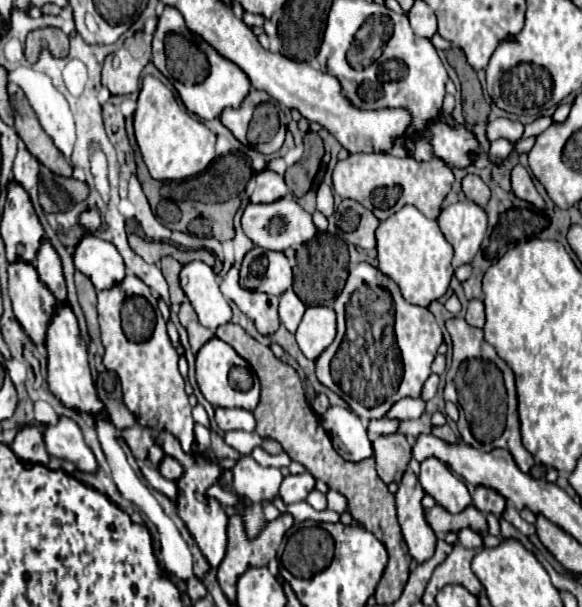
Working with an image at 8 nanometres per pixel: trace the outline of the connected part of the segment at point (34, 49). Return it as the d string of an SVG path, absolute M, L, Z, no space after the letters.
M44 28L44 30L30 32L26 40L26 50L24 50L24 54L28 56L28 62L36 64L42 50L48 50L56 58L68 56L68 36L64 36L56 28Z

